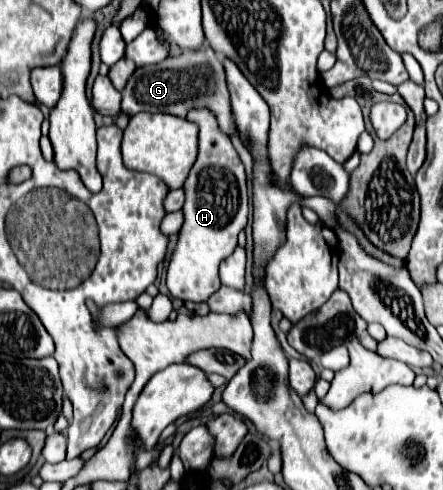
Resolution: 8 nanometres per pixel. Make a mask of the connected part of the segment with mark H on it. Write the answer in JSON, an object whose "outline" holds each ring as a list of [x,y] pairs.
{"outline":[[[192,110],[186,116],[198,124],[198,156],[182,186],[184,190],[184,224],[178,232],[178,244],[170,256],[166,284],[174,298],[206,302],[222,282],[218,276],[220,262],[238,246],[238,234],[248,222],[248,186],[244,164],[228,140],[218,130],[216,118],[210,110]]]}

